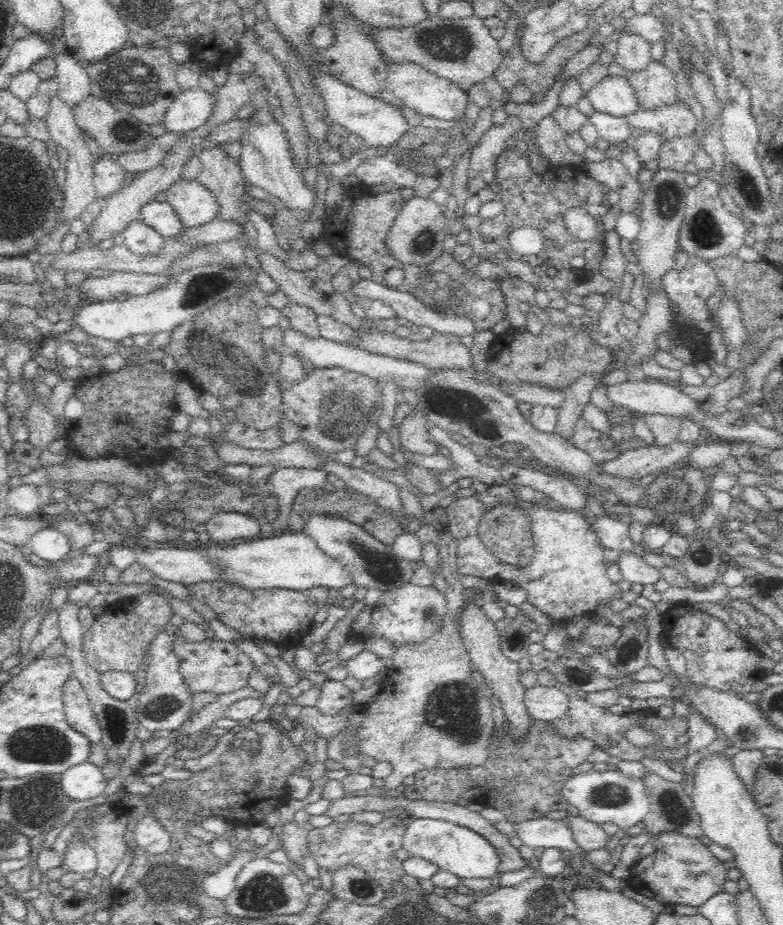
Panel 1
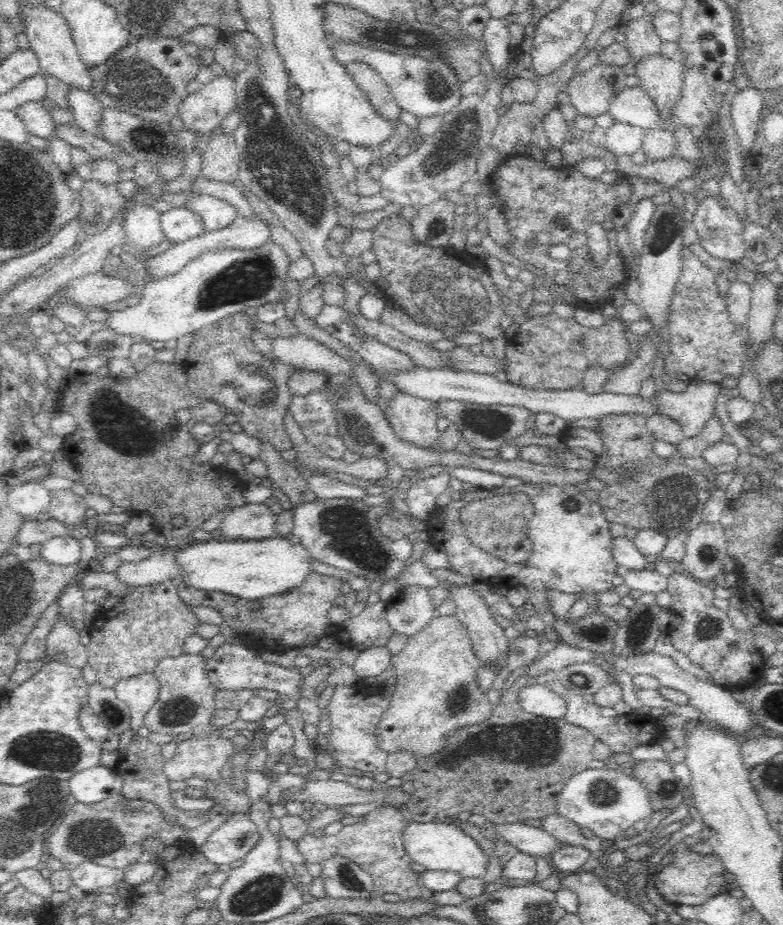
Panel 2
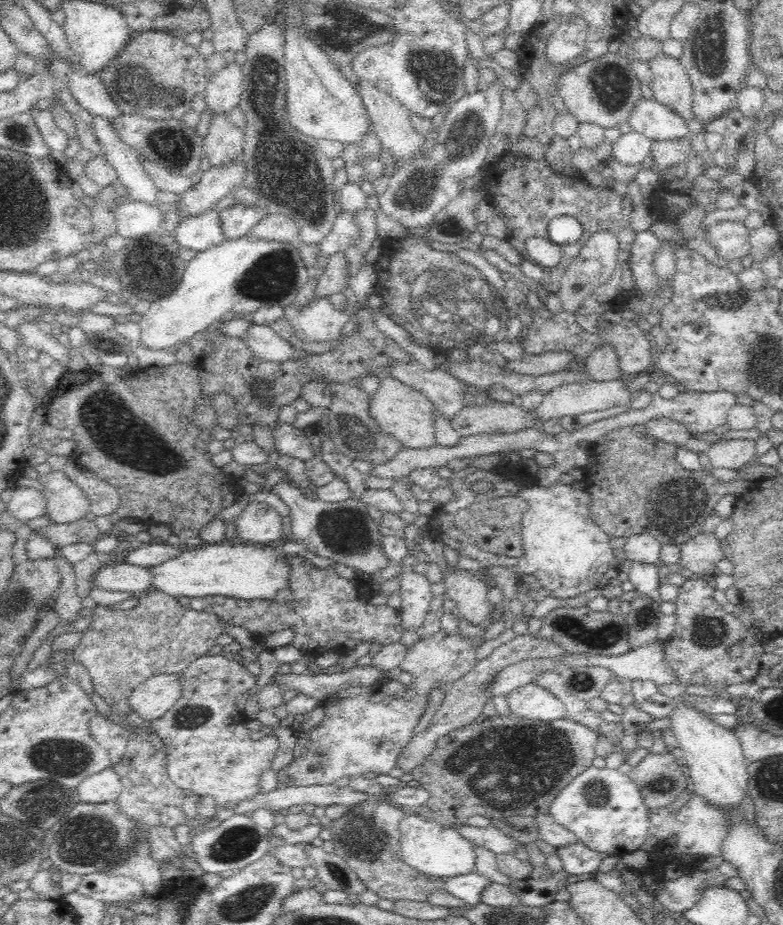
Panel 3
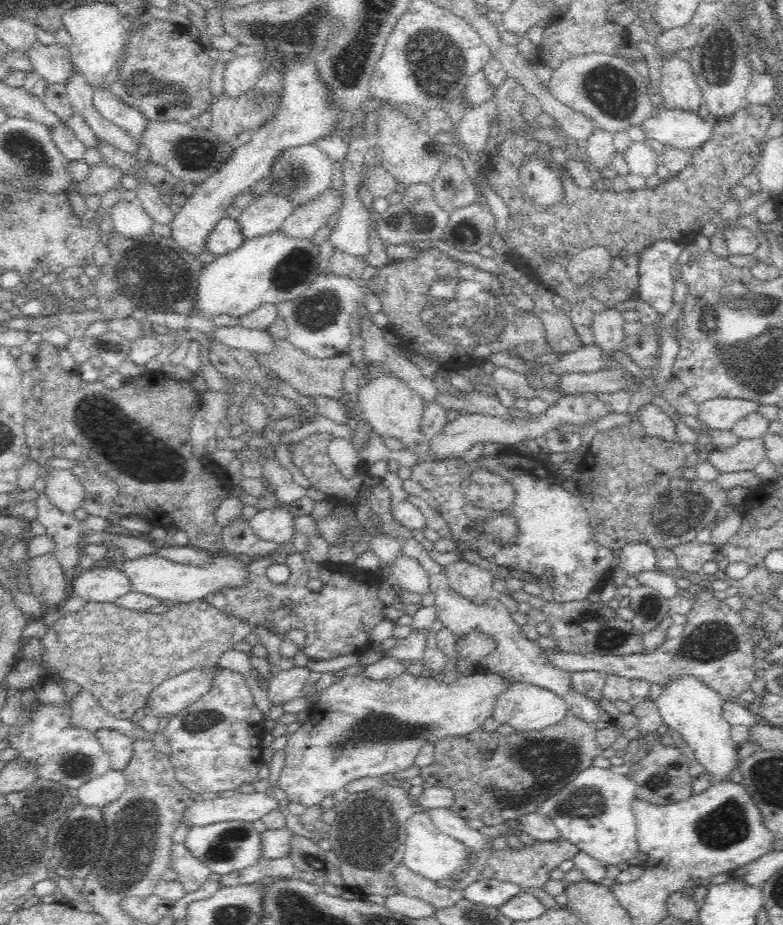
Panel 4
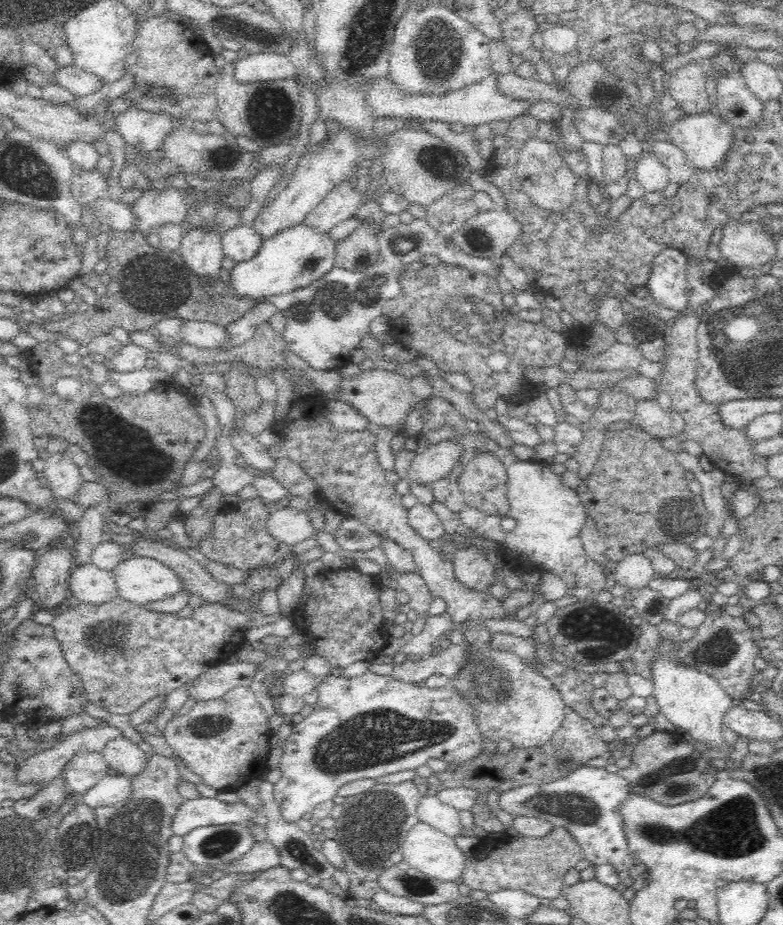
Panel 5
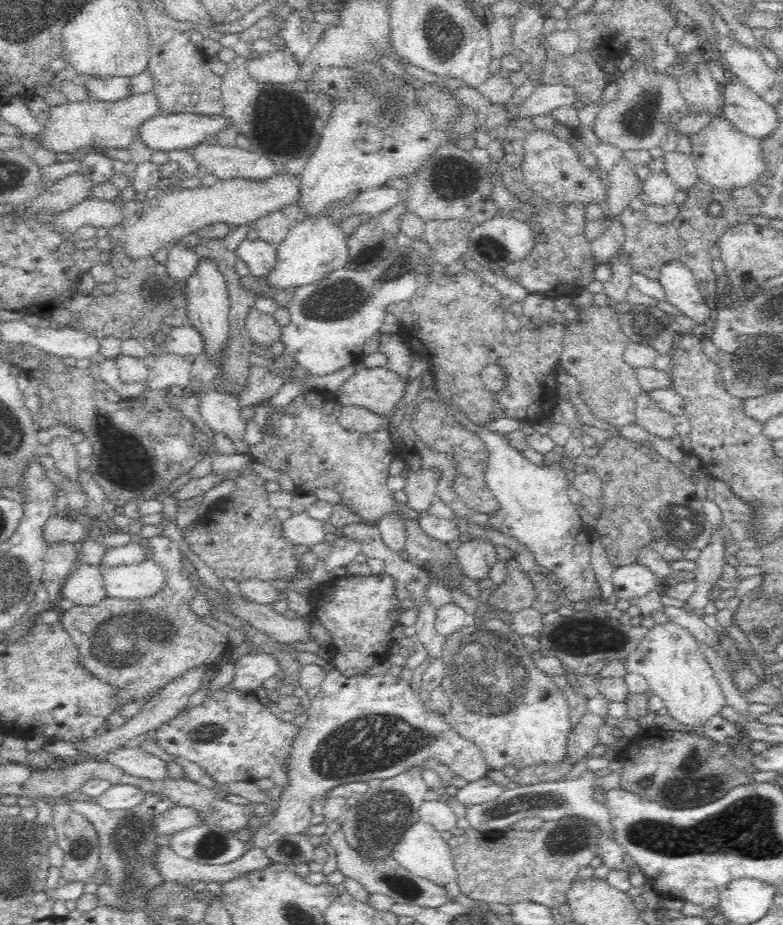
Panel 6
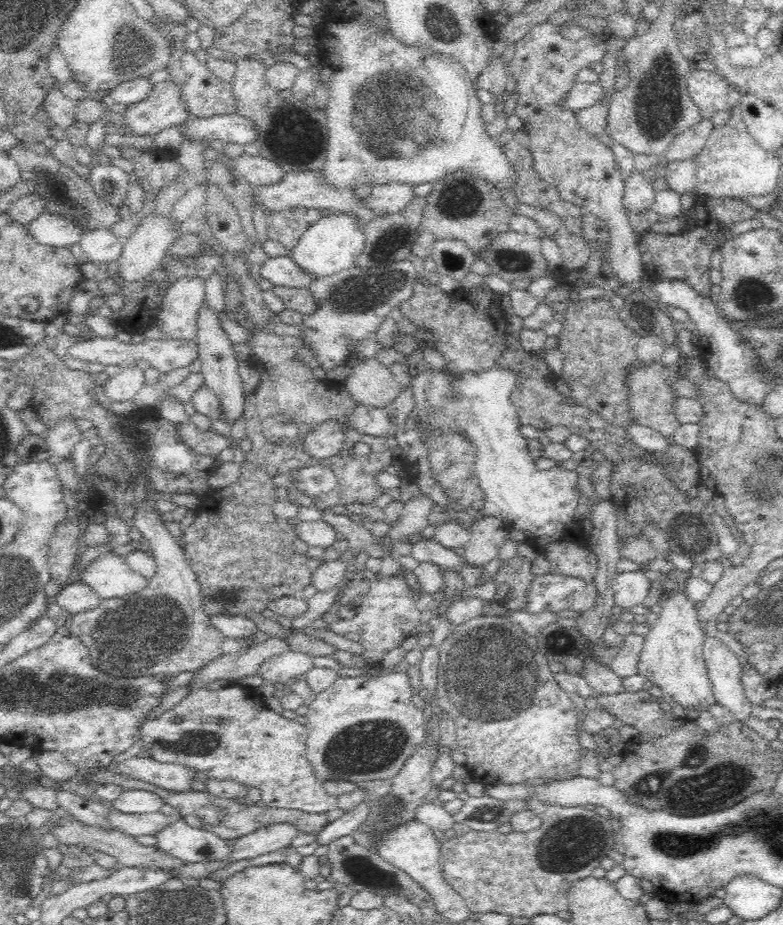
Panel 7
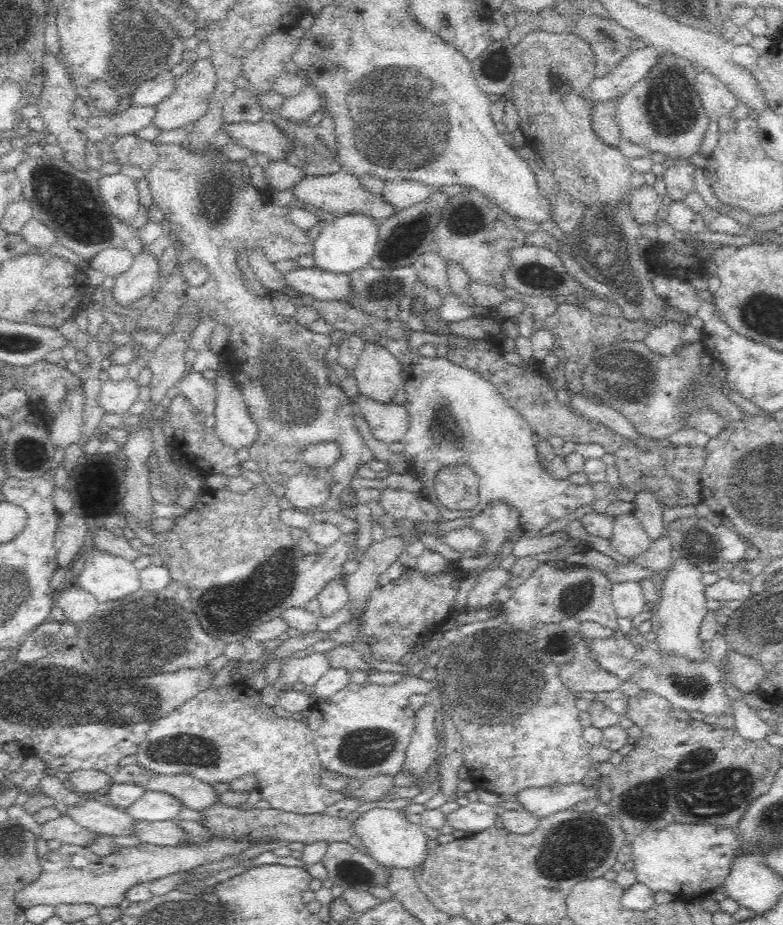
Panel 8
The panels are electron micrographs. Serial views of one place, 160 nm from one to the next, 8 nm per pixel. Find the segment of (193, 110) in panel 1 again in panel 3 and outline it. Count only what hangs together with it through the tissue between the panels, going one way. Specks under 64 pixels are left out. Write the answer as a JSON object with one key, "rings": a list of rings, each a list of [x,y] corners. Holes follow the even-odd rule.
{"rings":[[[233,62],[225,63],[220,71],[213,74],[212,80],[207,83],[205,103],[214,112],[229,112],[239,106],[243,91],[243,68],[242,65]]]}

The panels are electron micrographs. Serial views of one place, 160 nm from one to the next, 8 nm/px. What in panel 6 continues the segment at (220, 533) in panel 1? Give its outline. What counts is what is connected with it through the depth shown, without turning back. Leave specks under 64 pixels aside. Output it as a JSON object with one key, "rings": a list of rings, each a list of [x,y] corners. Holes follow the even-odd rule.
{"rings":[[[304,512],[294,513],[284,521],[282,533],[293,545],[304,545],[308,548],[327,542],[324,523],[310,518]]]}

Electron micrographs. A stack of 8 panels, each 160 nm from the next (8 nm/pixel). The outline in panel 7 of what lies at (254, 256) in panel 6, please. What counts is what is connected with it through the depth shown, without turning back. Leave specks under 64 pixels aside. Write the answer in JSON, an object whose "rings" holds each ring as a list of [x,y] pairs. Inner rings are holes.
{"rings":[[[270,257],[260,270],[260,276],[275,286],[294,290],[310,290],[320,279],[308,275],[289,257]]]}

